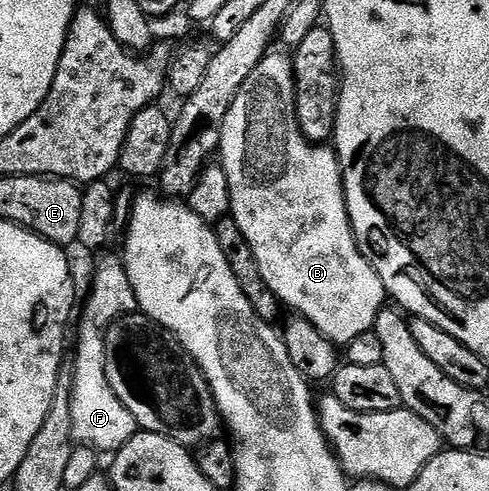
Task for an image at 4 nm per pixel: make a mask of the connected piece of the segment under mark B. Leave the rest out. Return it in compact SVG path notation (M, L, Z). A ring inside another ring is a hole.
M276 52L266 54L264 60L255 68L255 72L251 72L251 76L247 76L243 88L239 88L239 96L235 96L235 104L231 104L231 112L227 112L227 120L223 120L219 165L227 172L227 184L231 188L233 223L237 225L239 232L243 232L243 236L247 236L247 244L251 244L251 252L255 252L259 272L263 275L263 280L267 280L267 288L271 288L271 292L275 292L275 296L281 301L282 307L289 309L290 306L294 315L305 318L334 344L347 344L351 340L355 340L355 336L363 336L363 332L372 330L379 312L386 309L387 306L385 285L383 280L379 280L375 268L357 247L345 203L345 184L341 180L341 161L328 145L308 142L299 128L293 64L286 55L284 58L283 55L276 54Z

